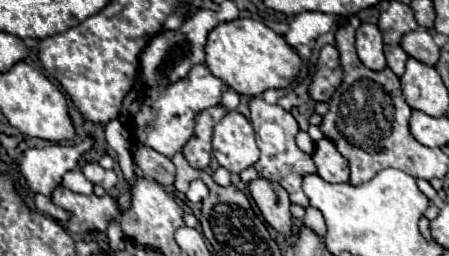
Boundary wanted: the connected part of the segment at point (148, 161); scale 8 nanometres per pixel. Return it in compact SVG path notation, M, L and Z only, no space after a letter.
M136 145L130 151L134 163L146 177L152 177L160 185L174 185L176 167L168 157L160 155L158 151L150 151L148 147L136 147Z

